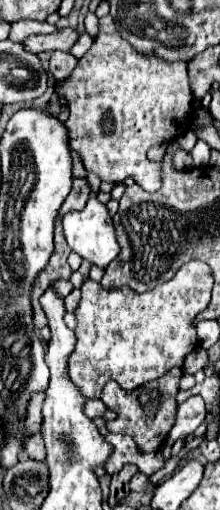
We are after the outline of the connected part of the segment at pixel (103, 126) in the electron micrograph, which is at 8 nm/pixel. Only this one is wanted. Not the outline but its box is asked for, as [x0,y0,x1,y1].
[56,16,194,192]

